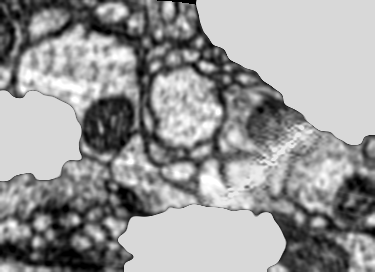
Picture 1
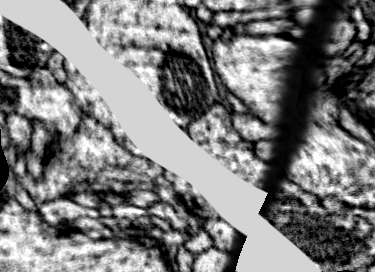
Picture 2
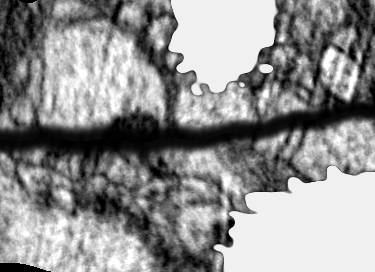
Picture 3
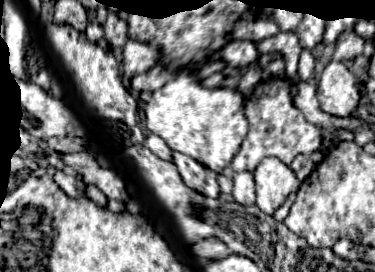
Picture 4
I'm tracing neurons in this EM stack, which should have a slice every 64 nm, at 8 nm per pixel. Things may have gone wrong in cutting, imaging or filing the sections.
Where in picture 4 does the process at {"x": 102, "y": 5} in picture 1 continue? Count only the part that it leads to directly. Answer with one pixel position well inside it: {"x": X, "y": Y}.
{"x": 116, "y": 32}

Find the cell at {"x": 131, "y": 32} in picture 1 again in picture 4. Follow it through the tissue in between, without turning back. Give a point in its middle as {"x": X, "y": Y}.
{"x": 136, "y": 60}

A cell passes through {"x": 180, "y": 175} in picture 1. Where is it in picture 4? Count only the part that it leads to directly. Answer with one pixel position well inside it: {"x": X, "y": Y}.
{"x": 200, "y": 178}

